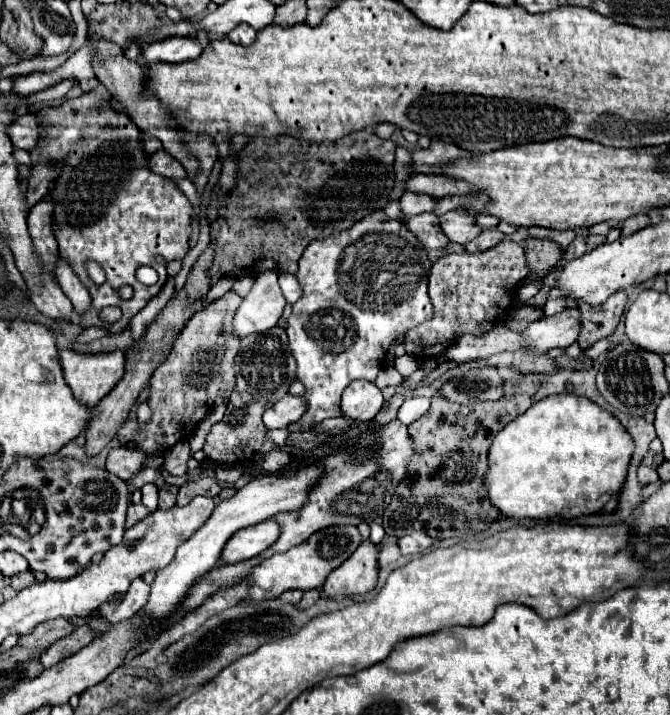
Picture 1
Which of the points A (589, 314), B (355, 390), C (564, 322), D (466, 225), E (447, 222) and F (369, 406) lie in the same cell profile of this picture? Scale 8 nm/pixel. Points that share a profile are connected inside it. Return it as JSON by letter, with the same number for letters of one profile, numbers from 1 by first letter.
{"A":1,"B":2,"C":3,"D":4,"E":4,"F":2}

